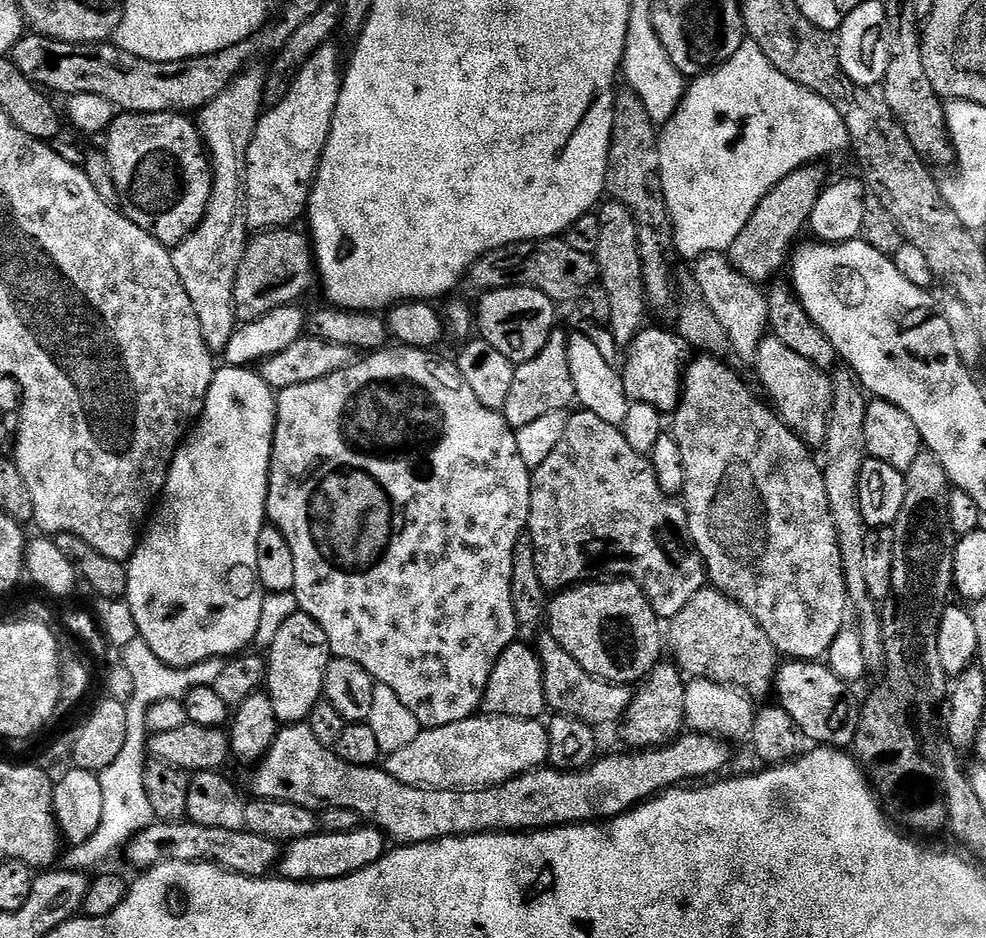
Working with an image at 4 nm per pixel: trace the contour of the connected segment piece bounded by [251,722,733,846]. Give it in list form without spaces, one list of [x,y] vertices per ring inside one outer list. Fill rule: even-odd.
[[[308,723],[289,724],[281,727],[274,738],[274,746],[265,754],[263,760],[255,765],[252,776],[253,797],[278,802],[294,802],[294,806],[306,806],[313,810],[325,808],[341,808],[354,810],[361,821],[375,826],[385,837],[392,836],[401,845],[425,844],[431,840],[441,840],[447,836],[477,836],[483,832],[530,832],[542,828],[559,828],[565,824],[586,824],[603,822],[630,812],[637,804],[663,794],[685,782],[700,782],[703,776],[715,777],[728,764],[732,756],[733,745],[718,736],[703,736],[700,732],[689,731],[681,734],[675,742],[664,748],[647,750],[620,750],[617,756],[604,756],[592,761],[587,768],[579,772],[560,772],[554,767],[535,768],[532,772],[522,774],[518,778],[510,778],[510,782],[502,782],[493,788],[470,788],[461,790],[451,788],[419,788],[406,786],[406,782],[398,782],[396,776],[385,772],[383,767],[363,768],[347,764],[337,756],[333,749],[328,748],[318,738],[314,738],[314,730]]]

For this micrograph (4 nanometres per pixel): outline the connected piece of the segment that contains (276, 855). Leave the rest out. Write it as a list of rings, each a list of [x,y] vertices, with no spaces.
[[[153,822],[149,828],[142,830],[137,836],[132,837],[126,845],[128,860],[136,870],[147,870],[155,864],[164,864],[167,860],[178,862],[194,862],[195,864],[214,864],[217,868],[224,868],[227,872],[237,872],[239,876],[255,876],[264,878],[268,872],[277,867],[282,855],[281,845],[270,838],[262,838],[262,834],[254,834],[247,830],[218,830],[215,826],[198,826],[191,822],[177,822],[165,824]]]

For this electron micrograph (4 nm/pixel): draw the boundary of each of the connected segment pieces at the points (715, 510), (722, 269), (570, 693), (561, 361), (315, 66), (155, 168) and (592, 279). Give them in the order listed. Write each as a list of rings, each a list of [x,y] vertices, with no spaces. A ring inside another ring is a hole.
[[[700,354],[700,356],[689,363],[685,373],[684,382],[682,385],[682,391],[680,394],[680,404],[676,407],[674,415],[671,417],[672,429],[670,429],[670,435],[676,440],[678,444],[678,450],[682,450],[682,470],[684,471],[684,491],[682,493],[682,503],[684,508],[688,512],[688,525],[690,526],[690,534],[692,535],[692,541],[700,556],[704,560],[704,566],[706,569],[707,579],[710,581],[711,587],[717,588],[720,592],[724,592],[734,602],[738,602],[742,605],[757,622],[762,626],[762,630],[766,630],[766,634],[770,638],[770,642],[776,647],[777,653],[781,657],[791,658],[793,660],[807,660],[809,662],[819,661],[821,658],[827,657],[830,646],[834,646],[834,638],[838,638],[838,634],[845,628],[847,616],[850,616],[850,601],[848,599],[848,587],[846,586],[846,578],[844,577],[844,563],[842,562],[842,554],[840,553],[840,543],[838,542],[838,534],[836,533],[836,523],[834,518],[830,514],[830,502],[826,498],[826,482],[824,481],[824,474],[821,465],[811,456],[809,445],[805,444],[791,428],[787,428],[784,425],[784,421],[780,419],[779,415],[763,399],[759,400],[750,389],[744,385],[744,380],[731,368],[728,364],[723,364],[721,357],[716,354]]]
[[[711,252],[709,256],[702,256],[694,264],[694,275],[714,318],[722,326],[724,335],[728,337],[731,351],[737,352],[748,362],[755,361],[758,346],[764,337],[769,335],[768,326],[768,297],[761,285],[746,278],[732,265],[727,255]]]
[[[544,634],[540,641],[535,641],[536,655],[540,657],[540,665],[544,671],[544,693],[548,699],[548,708],[562,716],[573,716],[585,720],[587,724],[615,725],[626,714],[634,695],[633,689],[627,684],[611,684],[609,680],[599,680],[591,676],[550,634]]]
[[[563,330],[552,332],[538,355],[524,364],[515,365],[514,386],[510,386],[506,406],[502,409],[504,420],[512,429],[519,430],[546,414],[563,412],[573,407],[571,404],[576,400],[576,391],[574,378],[570,378],[569,339],[569,333],[566,334]]]
[[[329,42],[324,44],[315,54],[313,54],[305,64],[300,68],[299,72],[292,77],[291,84],[288,85],[287,92],[275,101],[276,105],[269,107],[267,111],[261,115],[258,126],[254,130],[254,138],[250,142],[250,150],[248,151],[248,171],[246,173],[246,191],[242,201],[242,216],[252,230],[267,230],[269,228],[286,228],[295,225],[296,219],[303,217],[308,210],[308,198],[312,194],[312,182],[316,178],[316,172],[320,169],[320,159],[326,150],[326,142],[330,138],[330,130],[334,122],[334,110],[338,106],[338,98],[340,97],[340,88],[344,84],[344,72],[342,71],[342,60],[340,64],[340,52],[335,48],[335,43]]]
[[[120,112],[113,119],[112,124],[106,129],[106,137],[108,136],[108,148],[106,147],[106,155],[110,162],[110,174],[114,174],[114,186],[116,187],[116,195],[118,197],[119,207],[125,216],[132,220],[138,226],[142,226],[142,230],[146,230],[158,242],[175,246],[181,244],[188,235],[195,230],[202,222],[202,218],[208,209],[208,203],[212,197],[212,161],[208,158],[208,150],[204,146],[204,140],[200,137],[199,127],[195,123],[192,124],[187,115],[178,112],[163,112],[162,114],[142,114],[141,112]]]
[[[563,238],[524,240],[498,250],[490,250],[474,262],[470,284],[479,290],[490,288],[537,288],[552,300],[563,302],[579,297],[598,280],[598,265],[591,256],[574,250]]]

